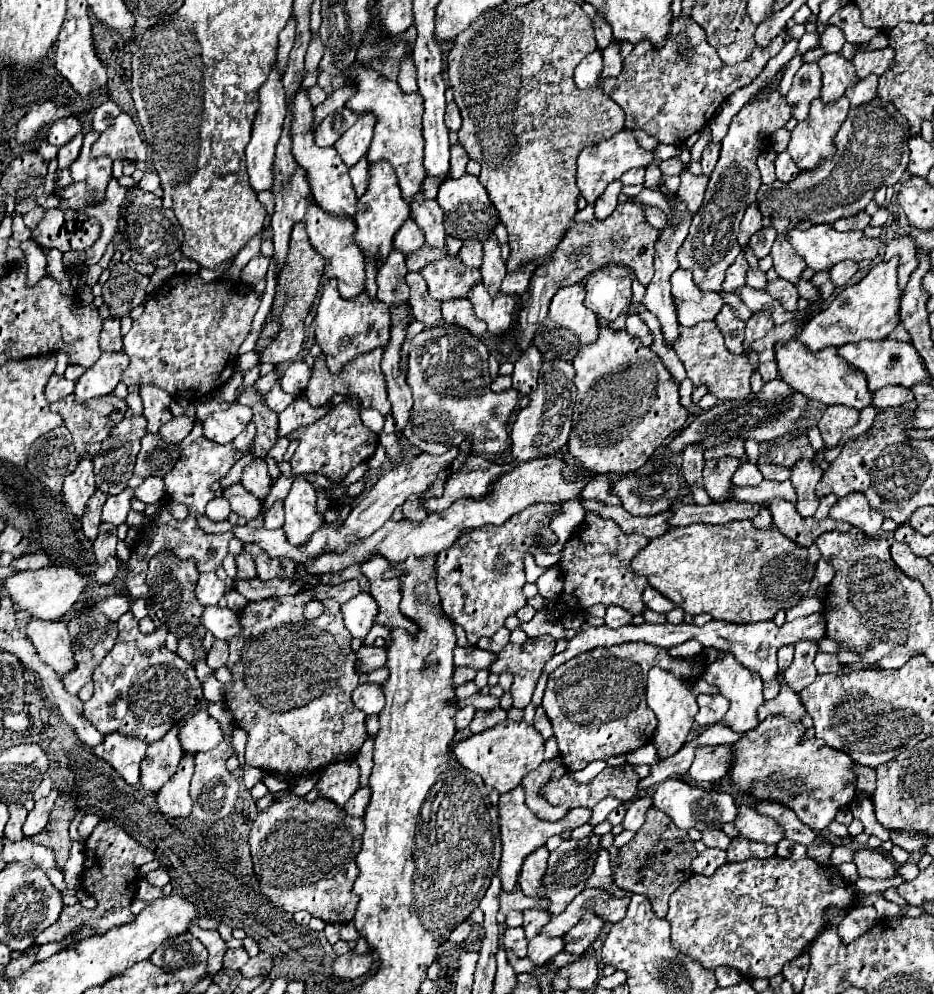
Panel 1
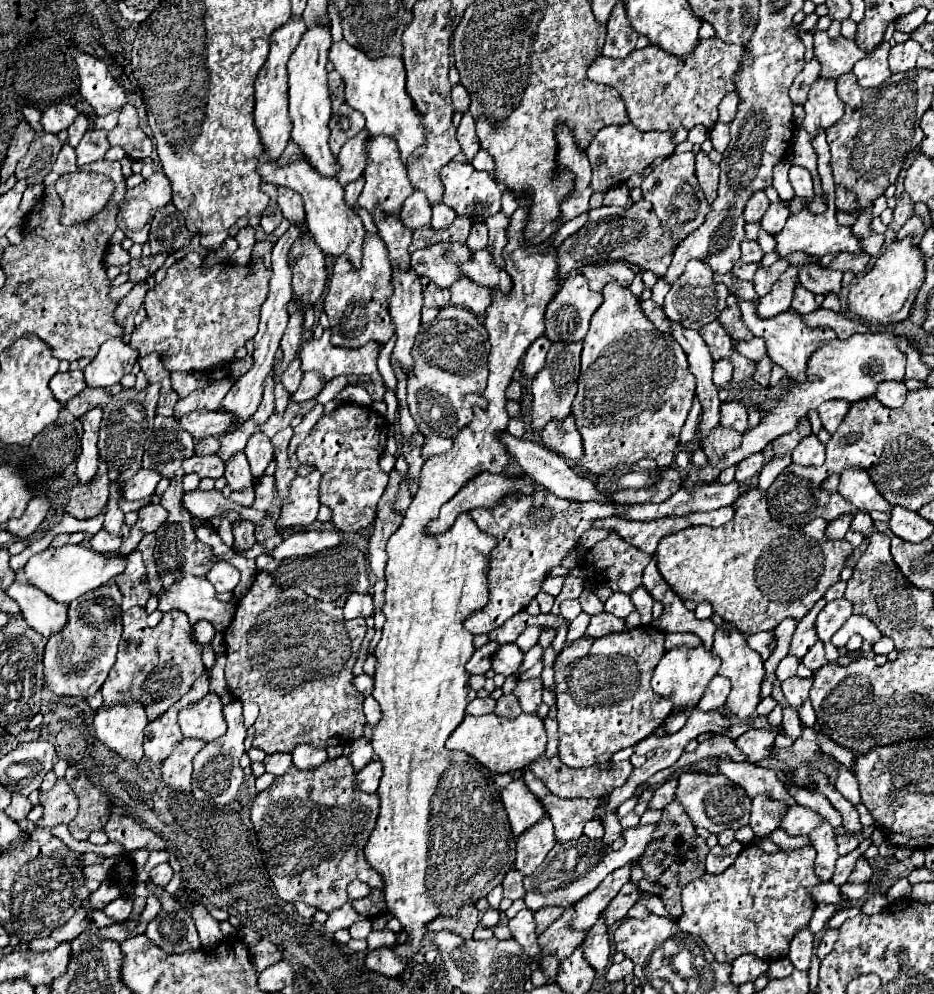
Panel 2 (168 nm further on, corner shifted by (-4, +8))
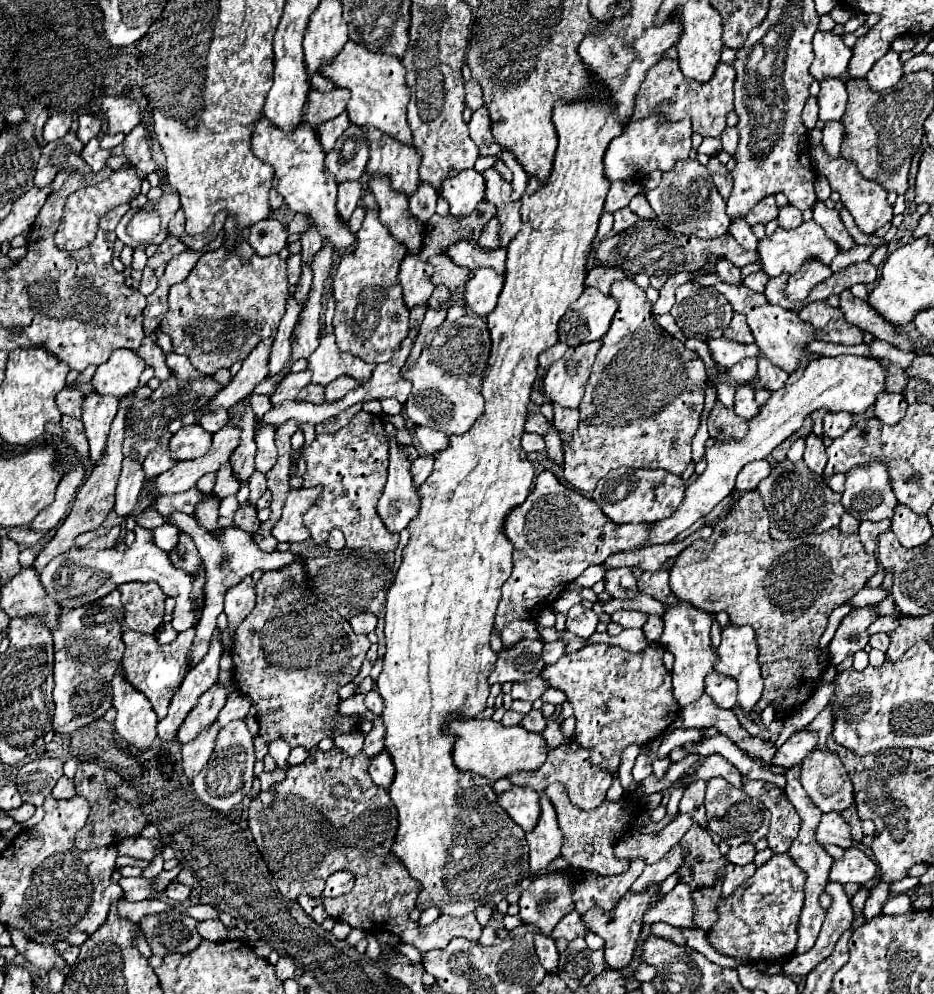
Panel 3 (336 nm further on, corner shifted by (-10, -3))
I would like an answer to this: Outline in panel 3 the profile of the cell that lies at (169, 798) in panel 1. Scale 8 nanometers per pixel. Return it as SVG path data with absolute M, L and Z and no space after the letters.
M215 721L211 727L201 731L193 741L183 745L183 769L189 779L195 777L203 769L203 765L209 761L215 747L217 733L219 733L219 723Z

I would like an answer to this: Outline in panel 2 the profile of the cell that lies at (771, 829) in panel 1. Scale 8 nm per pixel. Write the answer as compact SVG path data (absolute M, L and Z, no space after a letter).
M797 806L785 812L779 828L783 828L789 836L807 836L817 826L817 820L821 820L817 812Z

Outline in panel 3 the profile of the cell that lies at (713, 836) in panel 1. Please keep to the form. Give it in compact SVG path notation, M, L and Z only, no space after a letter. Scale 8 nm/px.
M739 845L739 847L729 849L727 861L733 865L747 865L747 863L753 863L755 855L757 855L755 845Z

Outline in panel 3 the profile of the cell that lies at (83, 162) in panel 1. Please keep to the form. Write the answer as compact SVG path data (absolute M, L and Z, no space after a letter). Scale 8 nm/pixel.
M91 139L91 141L83 147L83 151L81 151L83 161L85 161L93 171L99 171L99 169L105 165L105 161L107 161L109 155L111 155L109 151L103 151L103 149L99 147L99 141L97 141L97 139Z

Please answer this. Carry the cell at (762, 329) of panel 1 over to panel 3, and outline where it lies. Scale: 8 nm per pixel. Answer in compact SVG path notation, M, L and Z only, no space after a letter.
M807 259L807 261L803 263L803 267L801 267L795 275L789 277L789 283L787 283L787 289L785 289L787 299L791 299L791 301L807 299L809 291L811 291L817 283L825 281L831 273L833 273L833 271L829 269L829 265L825 265L825 263L817 261L817 259Z

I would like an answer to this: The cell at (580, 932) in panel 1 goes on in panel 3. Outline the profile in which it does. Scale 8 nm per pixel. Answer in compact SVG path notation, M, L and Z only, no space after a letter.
M679 883L667 897L663 897L645 915L645 925L669 923L677 929L697 929L695 925L695 903L691 899L691 889L687 883Z

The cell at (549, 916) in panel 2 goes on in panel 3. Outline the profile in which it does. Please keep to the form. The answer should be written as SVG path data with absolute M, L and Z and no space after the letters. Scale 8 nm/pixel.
M571 911L569 915L565 915L561 921L559 921L559 927L555 927L555 935L551 935L553 939L575 939L575 937L583 937L587 933L583 921L581 921L581 915L577 911Z

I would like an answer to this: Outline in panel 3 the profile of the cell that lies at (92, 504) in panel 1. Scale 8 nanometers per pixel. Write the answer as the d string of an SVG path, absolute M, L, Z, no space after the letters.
M129 391L121 403L119 403L119 411L111 423L111 431L109 431L109 437L107 437L107 445L105 445L105 451L101 455L101 459L95 463L91 475L87 477L87 481L83 483L83 487L77 491L77 497L75 497L75 503L71 505L71 511L69 515L65 517L65 523L57 529L55 537L43 547L43 551L37 555L33 567L41 573L43 567L55 559L57 555L61 555L63 551L69 551L73 547L73 541L77 535L85 533L85 531L91 531L91 529L97 529L105 517L109 515L109 511L113 509L115 505L115 487L117 487L117 479L119 479L119 473L121 473L121 461L123 461L123 451L121 451L121 445L123 445L123 439L125 439L125 427L127 427L127 413L131 411L133 407L133 397L135 397L135 391Z

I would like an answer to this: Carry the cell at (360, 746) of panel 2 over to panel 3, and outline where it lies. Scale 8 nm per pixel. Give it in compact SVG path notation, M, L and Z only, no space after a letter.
M375 717L371 723L373 723L373 729L367 733L365 745L363 745L363 751L367 753L367 757L375 757L377 753L381 753L383 735L385 735L385 725L383 725L381 717Z

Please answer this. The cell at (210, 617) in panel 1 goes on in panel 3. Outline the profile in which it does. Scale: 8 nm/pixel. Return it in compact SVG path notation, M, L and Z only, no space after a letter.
M135 527L135 543L131 547L127 547L125 551L115 551L115 549L71 549L59 557L55 557L41 573L41 581L43 587L47 591L49 597L53 597L65 611L71 607L81 607L87 605L107 593L111 593L113 589L117 589L123 583L129 581L155 581L165 595L171 595L177 605L173 611L173 627L177 631L187 631L193 627L197 611L191 609L191 575L187 575L185 571L179 571L169 555L165 551L161 551L155 541L153 541L153 531L151 529L143 529L143 527Z

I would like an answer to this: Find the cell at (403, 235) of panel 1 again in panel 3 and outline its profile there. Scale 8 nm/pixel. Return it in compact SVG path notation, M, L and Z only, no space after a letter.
M419 183L417 191L409 197L409 209L413 217L419 221L429 221L429 217L435 213L437 197L437 191L429 183Z

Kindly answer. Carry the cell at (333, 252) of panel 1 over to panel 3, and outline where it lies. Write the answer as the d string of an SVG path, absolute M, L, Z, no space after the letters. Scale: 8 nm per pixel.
M261 119L257 121L255 129L253 129L253 137L251 137L251 151L263 159L265 163L269 163L273 169L275 169L275 175L279 177L279 193L285 197L285 203L287 207L293 211L293 213L299 213L299 211L307 211L307 215L311 215L317 223L317 231L323 235L323 239L331 241L335 251L345 251L347 247L351 247L355 243L355 235L349 231L347 223L343 223L335 211L335 199L337 199L337 183L335 183L335 177L327 171L325 167L325 151L315 135L315 129L309 127L309 125L299 125L297 129L293 131L283 131L283 129L277 129L273 123L269 123L267 119Z

